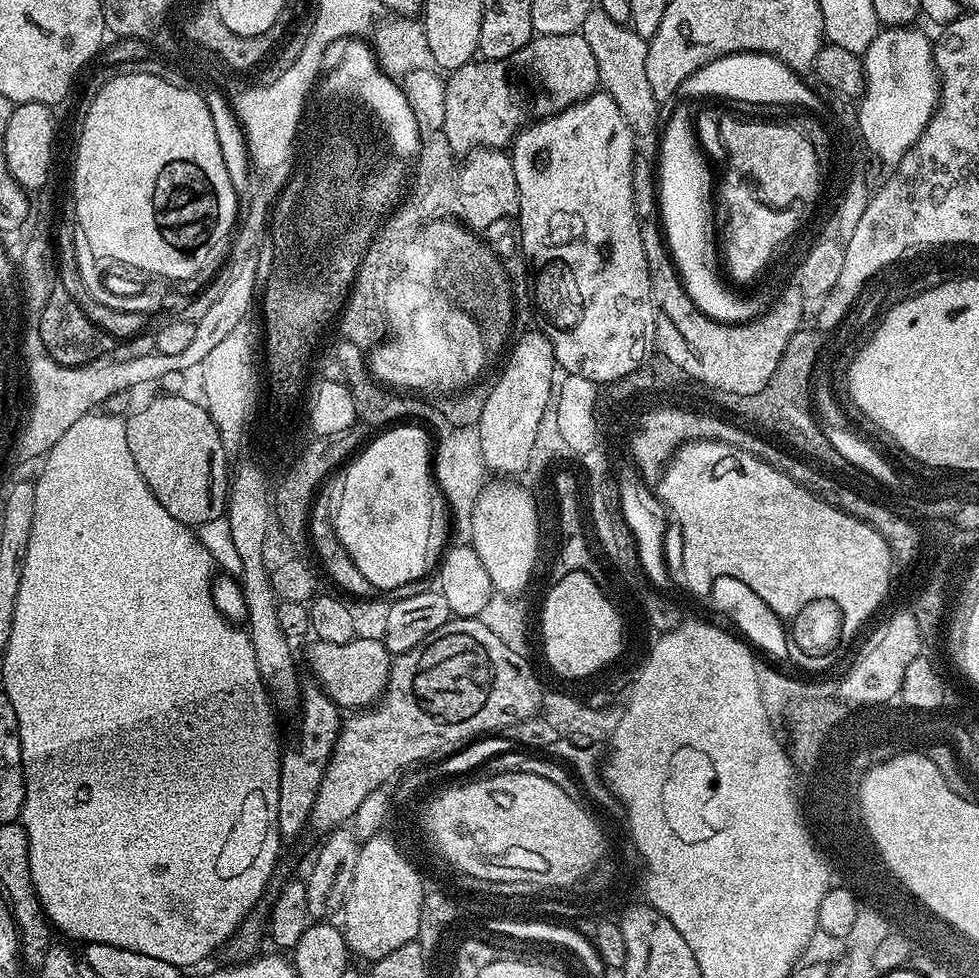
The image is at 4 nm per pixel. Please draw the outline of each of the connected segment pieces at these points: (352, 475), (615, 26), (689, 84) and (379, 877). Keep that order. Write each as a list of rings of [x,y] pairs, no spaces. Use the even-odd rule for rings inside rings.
[[[392,426],[381,432],[384,433],[377,440],[376,437],[369,439],[368,443],[363,445],[359,455],[343,469],[343,472],[345,471],[344,484],[339,485],[340,501],[336,507],[336,533],[342,546],[350,554],[350,558],[354,558],[354,566],[358,566],[358,570],[362,570],[362,574],[378,590],[404,588],[407,584],[414,583],[415,580],[425,579],[429,575],[424,568],[424,560],[428,560],[428,552],[432,552],[432,556],[442,556],[442,553],[436,549],[436,544],[443,544],[440,541],[440,516],[436,516],[436,495],[440,493],[440,490],[434,486],[434,452],[432,448],[428,449],[429,433],[420,426]]]
[[[593,7],[582,24],[580,35],[586,38],[590,50],[594,50],[594,59],[598,62],[600,88],[618,102],[618,110],[622,110],[622,118],[632,127],[637,137],[644,138],[658,128],[660,104],[654,98],[654,90],[650,90],[650,82],[646,78],[646,58],[648,57],[648,41],[642,39],[635,28],[614,22],[610,14],[600,7]]]
[[[732,53],[722,59],[712,60],[680,84],[679,97],[718,96],[727,101],[746,101],[751,104],[786,105],[806,109],[816,104],[817,91],[803,81],[799,73],[790,70],[773,56],[764,53]]]
[[[388,834],[360,844],[354,866],[354,882],[342,909],[344,941],[353,957],[361,956],[367,962],[381,960],[386,958],[386,954],[398,950],[398,946],[413,943],[419,937],[416,935],[422,932],[421,924],[416,921],[416,917],[422,919],[420,886],[415,872],[401,860],[400,852],[393,837]]]

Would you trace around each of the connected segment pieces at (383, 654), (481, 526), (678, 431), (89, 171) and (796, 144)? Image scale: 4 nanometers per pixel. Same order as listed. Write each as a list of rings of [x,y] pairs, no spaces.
[[[364,634],[341,644],[316,640],[308,648],[308,664],[316,675],[315,683],[341,710],[363,710],[375,704],[384,695],[393,659],[383,639],[376,637],[375,640]]]
[[[496,478],[493,482],[485,483],[477,496],[473,510],[473,540],[472,548],[482,558],[486,571],[490,574],[490,582],[497,593],[504,593],[508,597],[516,598],[516,588],[528,577],[536,550],[536,520],[540,516],[540,508],[536,500],[520,484],[511,484],[511,479]]]
[[[663,406],[663,408],[650,409],[644,417],[640,416],[635,423],[639,428],[643,429],[643,432],[642,434],[638,434],[636,440],[634,440],[634,452],[636,452],[636,458],[642,460],[640,464],[642,464],[643,469],[643,480],[649,486],[659,485],[661,477],[664,476],[664,469],[667,468],[673,453],[681,445],[691,443],[693,440],[720,440],[726,442],[727,445],[737,442],[738,449],[745,451],[752,450],[754,454],[762,456],[762,458],[768,458],[770,464],[774,464],[776,468],[788,472],[790,476],[794,476],[796,480],[800,480],[802,484],[806,484],[808,488],[812,488],[818,499],[826,503],[832,502],[832,498],[838,492],[844,492],[844,488],[829,483],[822,476],[817,476],[814,472],[809,471],[808,468],[801,467],[796,461],[788,459],[788,456],[777,452],[777,450],[772,449],[768,444],[753,439],[753,436],[750,436],[748,430],[738,428],[735,422],[716,424],[716,420],[704,420],[704,416],[696,416],[696,420],[692,420],[692,416],[688,416],[688,412],[674,412],[670,406]]]
[[[131,74],[106,82],[106,86],[87,101],[88,113],[85,114],[84,125],[80,128],[80,141],[76,144],[72,200],[76,203],[74,223],[84,224],[84,232],[88,232],[88,240],[92,240],[92,248],[96,248],[96,252],[104,252],[104,256],[116,256],[116,260],[128,260],[128,264],[140,264],[140,268],[152,268],[152,272],[164,272],[164,276],[184,276],[191,281],[195,272],[211,258],[212,251],[224,239],[229,239],[238,220],[238,193],[230,182],[230,174],[226,174],[226,162],[222,162],[222,146],[218,146],[218,134],[214,130],[214,118],[210,118],[207,99],[197,92],[170,86],[170,82],[162,82],[162,78],[150,74]]]
[[[724,114],[720,116],[720,134],[729,162],[753,180],[748,179],[767,205],[783,209],[800,200],[815,201],[822,188],[822,175],[817,171],[815,148],[800,128],[791,124],[749,124],[747,120]]]

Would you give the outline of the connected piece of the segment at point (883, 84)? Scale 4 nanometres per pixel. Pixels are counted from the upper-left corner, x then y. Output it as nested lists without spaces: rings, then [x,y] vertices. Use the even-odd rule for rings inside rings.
[[[916,26],[885,27],[876,35],[874,42],[870,42],[862,57],[864,90],[858,100],[861,110],[856,120],[860,123],[860,132],[864,135],[869,150],[888,166],[894,166],[911,150],[922,130],[926,130],[930,118],[936,113],[936,103],[940,101],[940,76],[932,57],[933,47],[933,41],[928,41],[927,34],[919,32]]]

